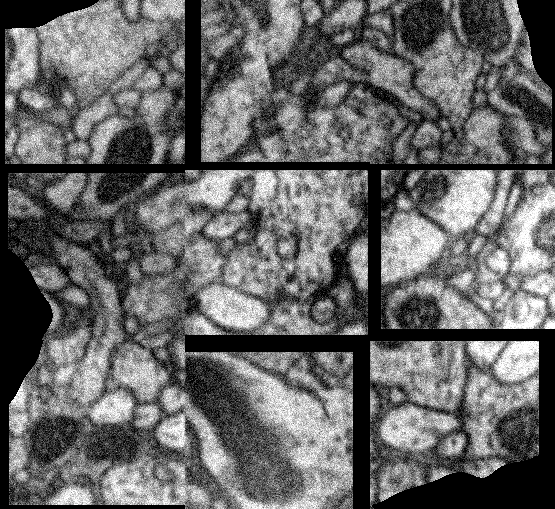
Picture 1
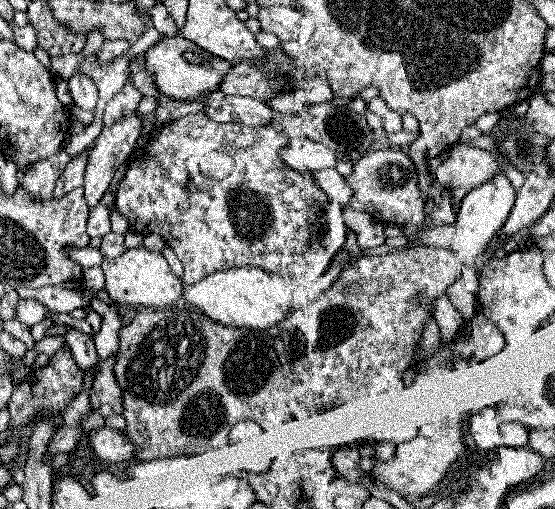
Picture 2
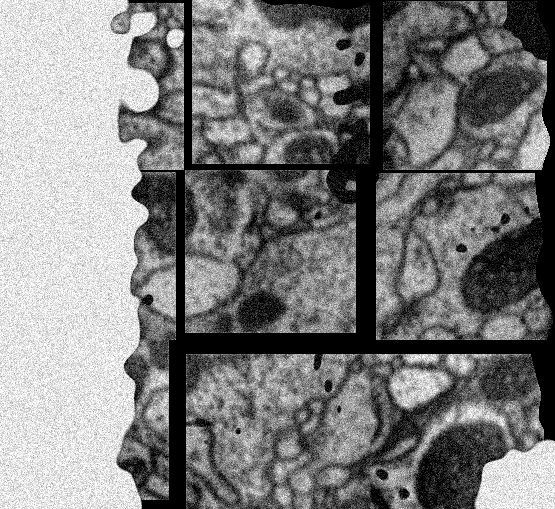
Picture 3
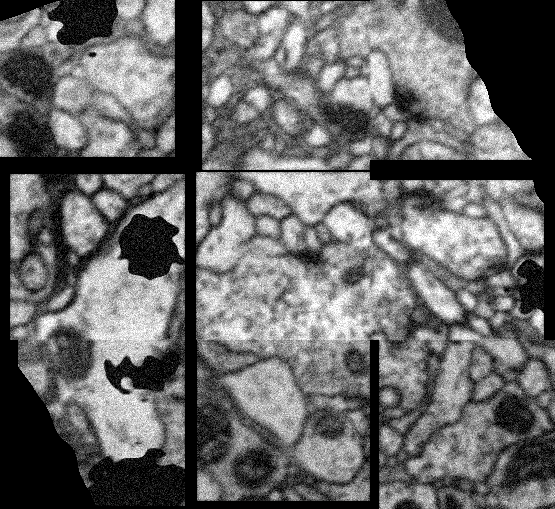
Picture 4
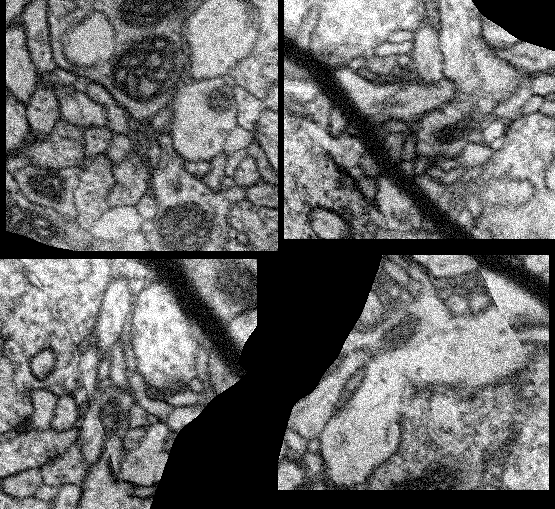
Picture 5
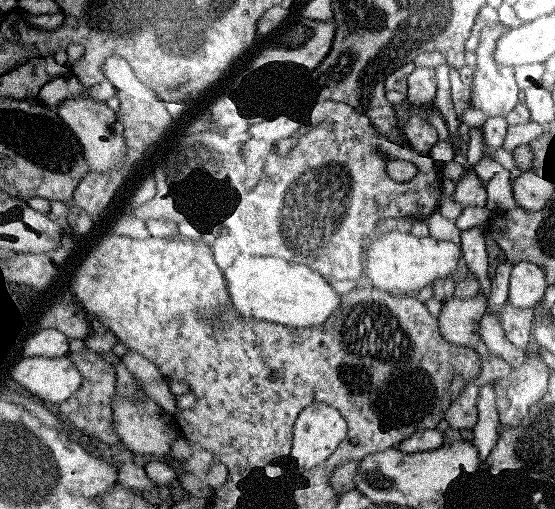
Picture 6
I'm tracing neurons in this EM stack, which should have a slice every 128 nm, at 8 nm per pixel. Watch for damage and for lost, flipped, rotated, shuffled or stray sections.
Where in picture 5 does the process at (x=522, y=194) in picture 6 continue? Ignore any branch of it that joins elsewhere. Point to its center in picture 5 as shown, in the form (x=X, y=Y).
(x=22, y=484)

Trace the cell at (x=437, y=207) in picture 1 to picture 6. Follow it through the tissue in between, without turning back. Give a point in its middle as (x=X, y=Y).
(x=401, y=263)

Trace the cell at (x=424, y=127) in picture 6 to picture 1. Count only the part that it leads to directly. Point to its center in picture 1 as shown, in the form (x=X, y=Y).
(x=388, y=73)

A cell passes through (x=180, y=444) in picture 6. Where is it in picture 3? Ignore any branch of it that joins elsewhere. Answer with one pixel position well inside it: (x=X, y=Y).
(x=279, y=472)

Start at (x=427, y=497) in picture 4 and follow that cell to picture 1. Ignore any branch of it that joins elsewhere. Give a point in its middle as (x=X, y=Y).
(x=481, y=142)

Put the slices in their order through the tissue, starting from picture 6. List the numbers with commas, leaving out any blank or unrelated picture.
6, 3, 2, 5, 4, 1

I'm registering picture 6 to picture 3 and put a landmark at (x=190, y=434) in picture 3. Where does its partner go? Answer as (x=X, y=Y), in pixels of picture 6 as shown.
(x=316, y=423)

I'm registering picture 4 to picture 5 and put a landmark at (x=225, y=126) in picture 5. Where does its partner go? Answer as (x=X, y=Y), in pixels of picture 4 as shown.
(x=350, y=430)

